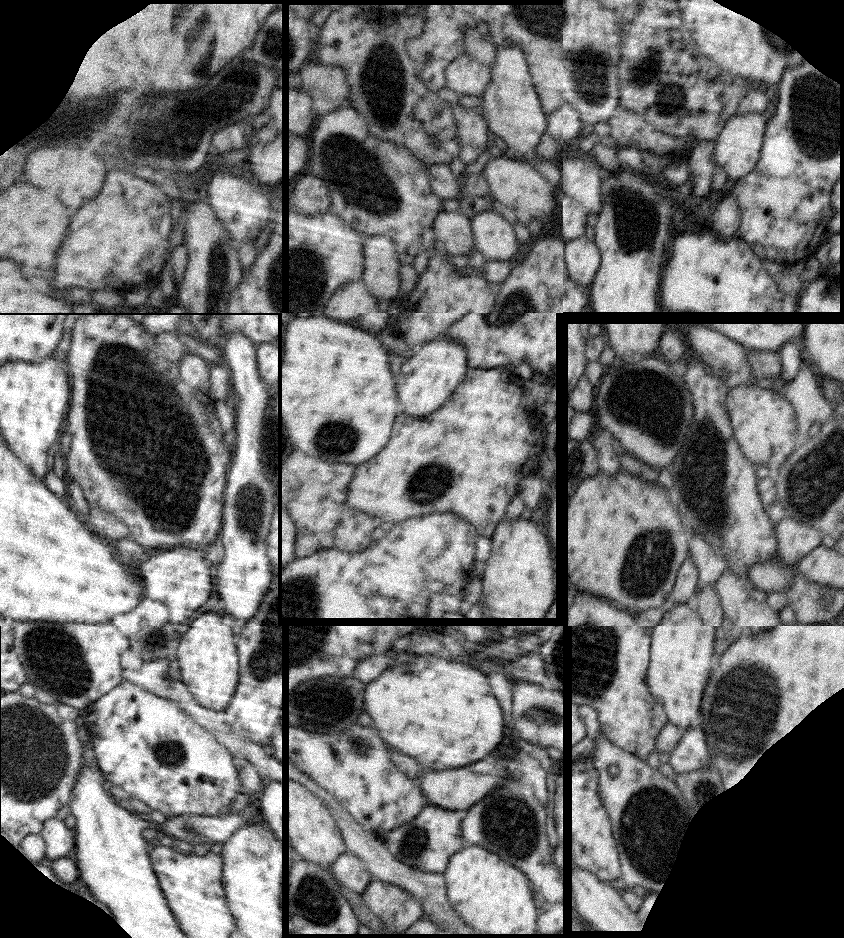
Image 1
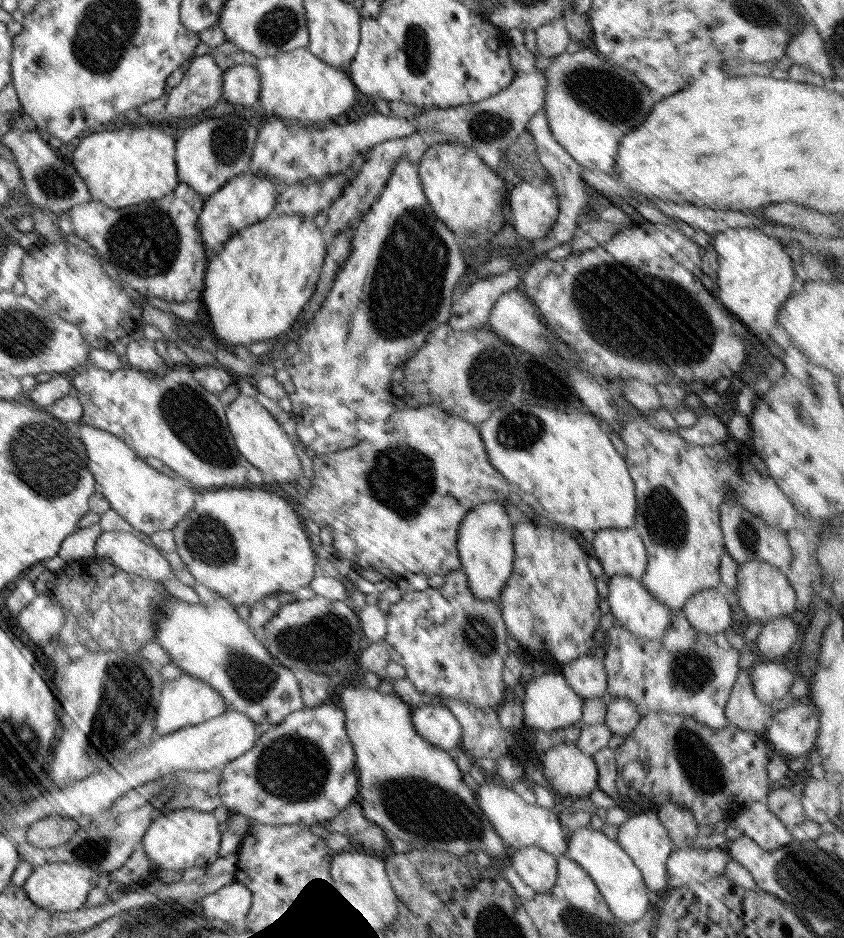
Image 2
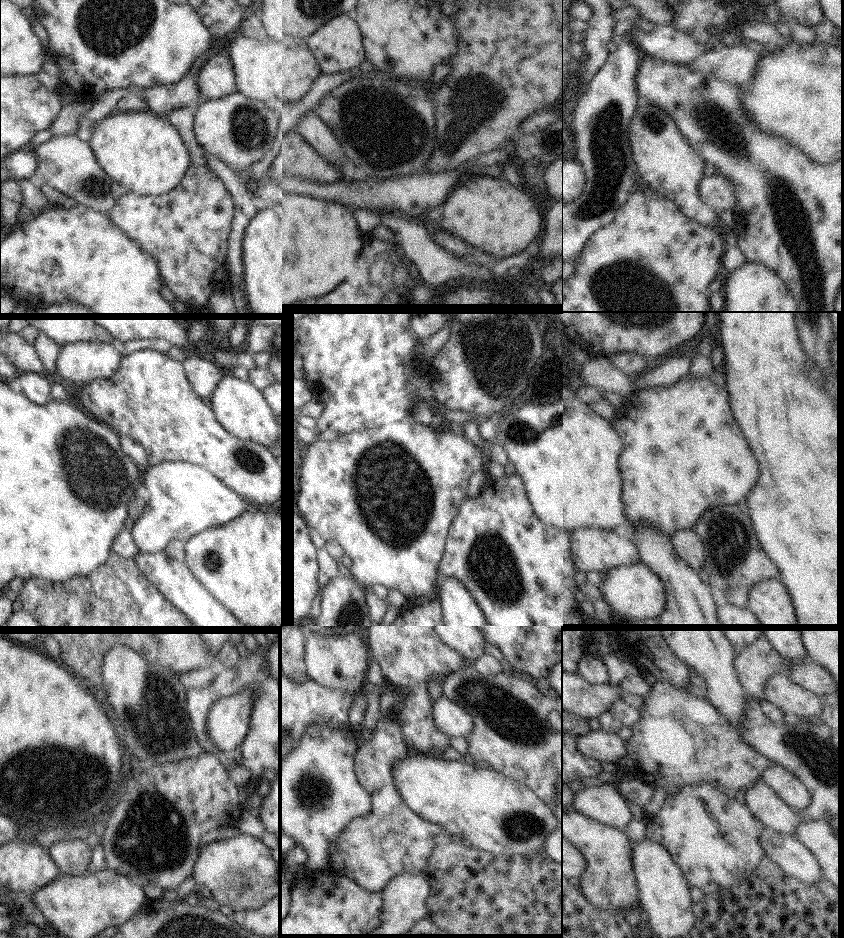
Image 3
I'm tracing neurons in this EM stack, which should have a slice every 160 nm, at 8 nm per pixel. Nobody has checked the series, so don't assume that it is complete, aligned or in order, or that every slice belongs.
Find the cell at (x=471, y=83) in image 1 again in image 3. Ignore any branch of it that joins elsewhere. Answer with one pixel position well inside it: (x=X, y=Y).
(x=714, y=839)

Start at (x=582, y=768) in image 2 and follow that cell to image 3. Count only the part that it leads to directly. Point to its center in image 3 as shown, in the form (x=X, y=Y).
(x=604, y=747)

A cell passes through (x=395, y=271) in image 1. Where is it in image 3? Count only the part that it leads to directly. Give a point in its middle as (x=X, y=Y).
(x=635, y=593)

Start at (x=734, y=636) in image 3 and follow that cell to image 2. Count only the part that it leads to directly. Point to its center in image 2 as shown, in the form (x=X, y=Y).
(x=777, y=637)

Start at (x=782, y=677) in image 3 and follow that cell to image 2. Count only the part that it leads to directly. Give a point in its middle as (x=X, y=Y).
(x=794, y=730)

